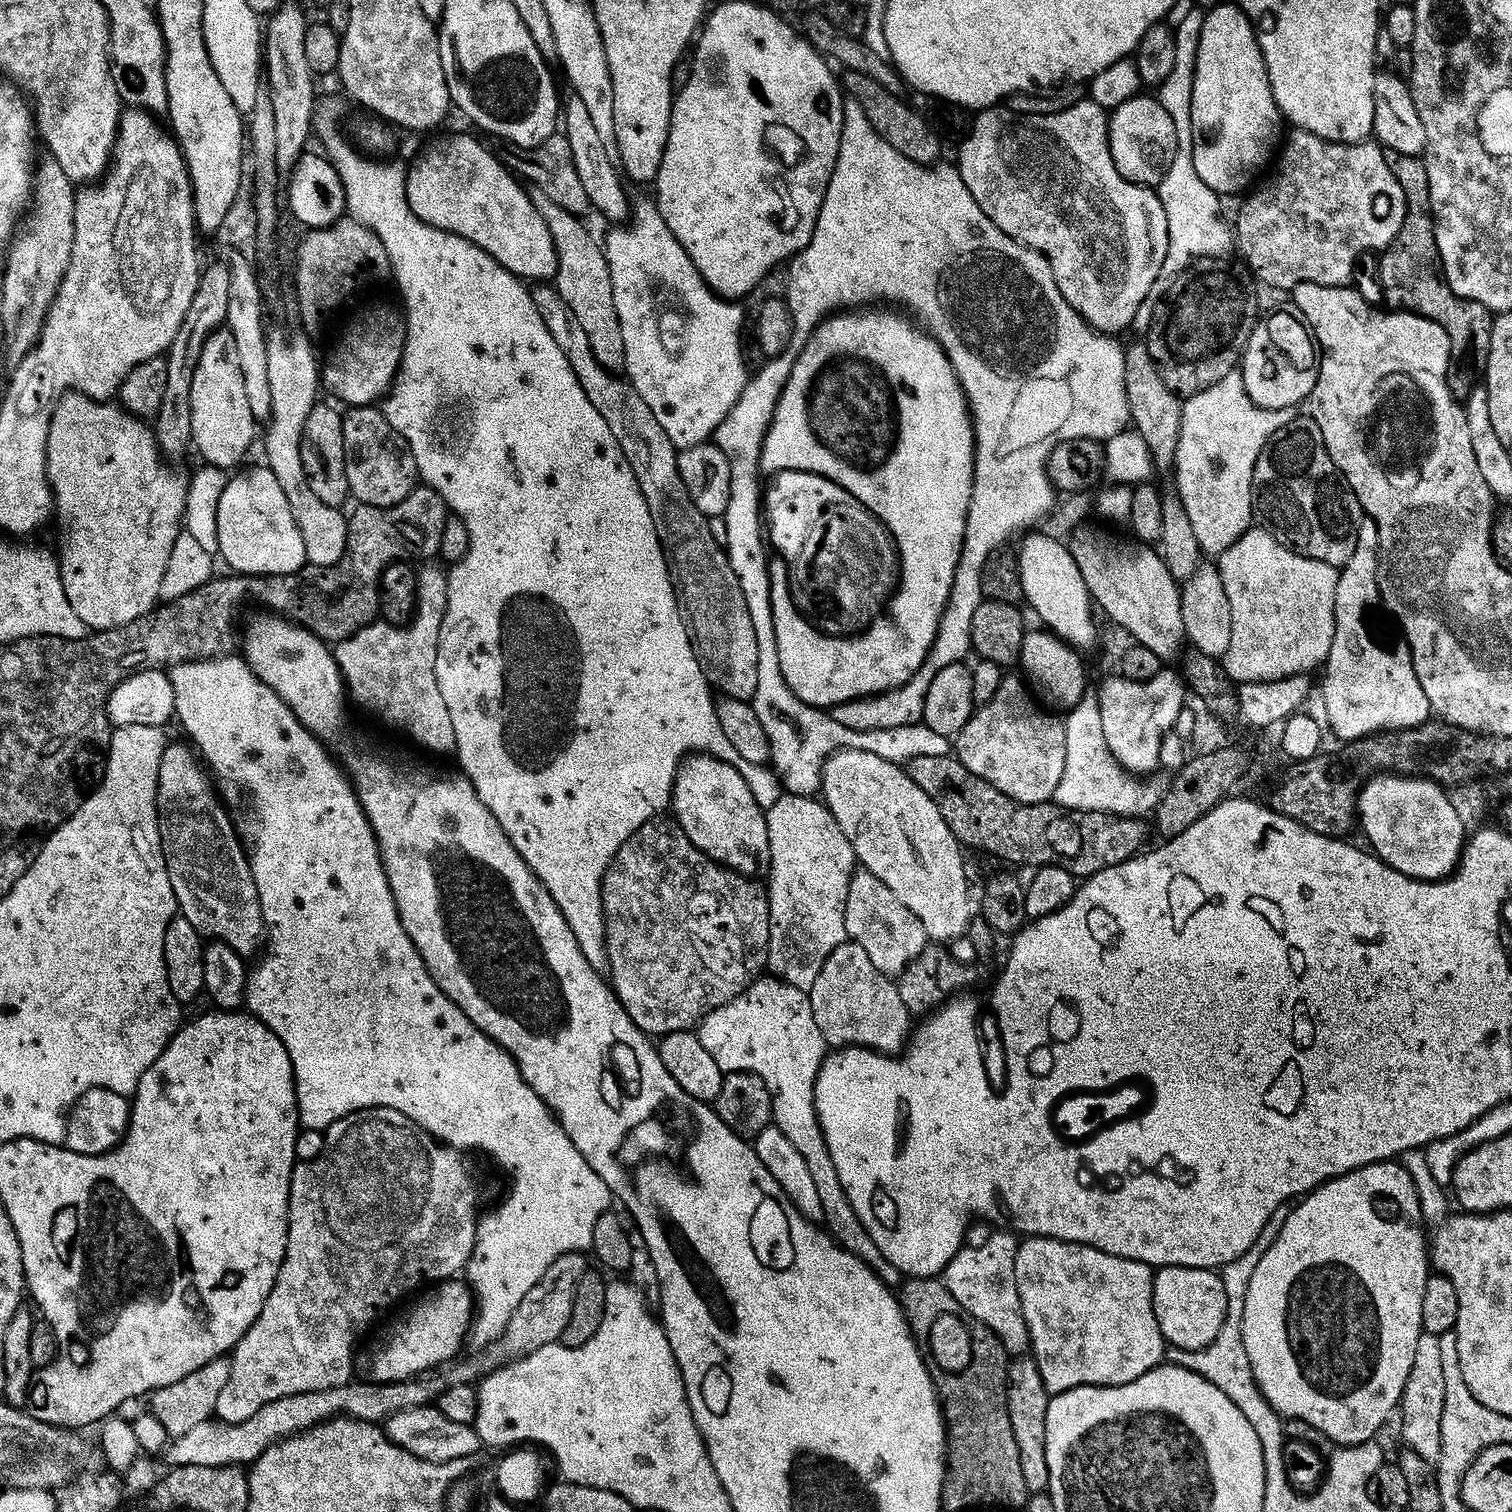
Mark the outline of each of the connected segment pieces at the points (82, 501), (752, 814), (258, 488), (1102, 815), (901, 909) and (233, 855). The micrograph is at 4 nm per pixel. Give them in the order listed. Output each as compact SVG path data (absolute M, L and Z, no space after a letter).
M65 393L52 411L44 447L44 469L56 518L66 526L59 552L60 577L67 601L91 631L120 628L147 615L159 601L170 552L185 521L189 479L164 463L153 429L112 402Z
M689 754L676 769L671 811L680 829L717 864L749 878L767 873L770 862L766 812L758 806L746 778L733 764L707 754Z
M266 466L237 471L227 481L218 500L217 532L219 559L229 564L231 571L249 578L281 576L305 567L302 534L290 514L290 502L278 486L278 478Z
M952 754L940 757L933 755L915 757L906 764L906 771L938 806L946 825L953 831L961 845L970 844L994 856L1005 856L1012 864L1032 864L1031 866L1057 864L1077 878L1087 878L1098 870L1126 862L1145 847L1143 844L1148 836L1148 828L1143 824L1145 822L1143 819L1135 816L1116 816L1112 812L1083 812L1077 808L1065 810L1055 802L1023 804L1002 794L1002 790L990 786L986 778L978 778L978 774L966 770L966 766L962 766L962 762Z
M865 870L853 872L850 878L850 890L846 894L846 930L848 939L862 946L862 950L870 954L870 962L890 977L901 973L911 960L925 951L922 922L895 897L890 887Z
M165 743L158 774L156 817L160 845L166 862L166 874L174 890L179 915L184 916L186 922L190 922L190 926L194 926L194 930L200 932L201 937L209 941L220 940L243 958L248 958L256 947L261 947L262 937L266 932L264 919L260 917L258 890L254 886L252 867L248 864L246 848L241 837L240 840L236 837L236 828L232 825L227 810L212 793L213 781L208 781L204 777L205 769L197 753L187 743L184 744Z

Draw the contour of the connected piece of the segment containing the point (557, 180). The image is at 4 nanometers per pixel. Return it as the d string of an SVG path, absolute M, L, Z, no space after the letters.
M554 134L546 138L546 142L533 148L519 148L516 144L507 142L500 142L497 145L494 151L499 156L500 163L521 181L527 182L532 188L542 190L542 194L546 194L550 202L562 206L562 210L579 217L585 215L584 211L589 211L590 205L586 198L586 190L582 186L582 181L578 179L578 170L574 170L570 142L564 135Z

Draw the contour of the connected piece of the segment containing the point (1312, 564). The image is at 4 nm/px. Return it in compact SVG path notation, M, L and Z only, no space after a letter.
M1252 526L1247 532L1243 532L1226 551L1220 553L1218 569L1230 610L1230 642L1222 657L1222 667L1229 680L1244 684L1259 680L1285 679L1287 676L1311 673L1311 668L1319 669L1323 665L1324 661L1328 659L1330 642L1334 636L1334 626L1336 625L1334 622L1334 590L1338 575L1337 568L1326 562L1318 562L1314 558L1299 556L1296 552L1291 552L1286 546L1282 546L1272 535L1261 530L1259 526Z

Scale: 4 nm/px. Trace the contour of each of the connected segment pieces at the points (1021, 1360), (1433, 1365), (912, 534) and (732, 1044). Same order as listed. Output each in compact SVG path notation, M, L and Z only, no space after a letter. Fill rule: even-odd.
M1020 1354L1008 1365L1008 1409L1010 1426L1014 1426L1014 1439L1018 1444L1018 1457L1022 1475L1029 1493L1048 1492L1050 1466L1046 1466L1046 1406L1050 1393L1042 1382L1042 1374L1031 1355Z
M1422 1334L1418 1346L1414 1349L1414 1366L1406 1378L1404 1393L1398 1405L1400 1432L1404 1435L1407 1448L1420 1454L1422 1458L1439 1461L1442 1450L1442 1410L1446 1402L1446 1374L1439 1336Z
M844 310L839 314L829 315L827 318L820 321L815 328L812 329L812 335L807 337L803 341L804 349L796 356L796 361L792 364L792 369L789 370L788 376L786 372L786 379L783 381L782 387L779 389L778 395L774 400L774 407L772 415L766 425L766 431L764 434L764 443L761 446L760 458L763 465L783 467L785 465L792 465L793 467L812 467L816 468L818 472L828 472L828 476L833 476L835 480L840 480L840 484L844 484L844 488L852 488L852 492L856 492L856 496L860 496L860 500L864 500L864 504L872 504L872 508L876 508L876 512L880 512L880 516L884 516L884 520L888 520L888 524L892 524L892 532L896 532L896 536L900 536L900 548L904 548L904 588L900 588L899 596L896 596L895 604L892 604L892 613L889 617L883 619L876 628L872 628L872 632L868 632L868 636L862 637L861 640L848 640L847 642L841 642L841 640L831 640L827 634L816 631L815 627L810 622L805 622L802 619L802 614L792 612L790 606L784 602L778 602L778 610L772 610L773 614L773 630L774 638L777 639L777 656L778 666L781 668L782 678L784 679L787 688L792 690L798 698L804 703L812 704L816 708L823 708L825 710L831 709L838 704L845 704L847 700L858 700L865 696L874 696L881 692L888 692L891 688L897 688L902 686L908 679L910 679L917 670L922 666L922 662L927 658L930 646L934 642L936 637L936 631L938 630L938 622L940 621L941 614L944 613L944 607L948 601L948 595L952 589L952 579L954 578L954 570L956 569L956 563L960 561L960 549L964 546L964 527L966 526L966 518L968 517L968 503L972 497L972 457L974 455L974 433L972 431L972 418L970 415L970 409L963 390L960 388L958 378L954 374L954 370L948 365L947 362L939 362L940 364L924 364L924 356L937 356L941 355L940 343L937 342L933 336L928 335L927 331L923 327L915 326L912 328L913 321L911 319L903 320L899 316L899 311L888 310L892 312L868 312L872 310ZM816 360L816 364L820 369L812 376L812 363Z
M771 974L761 975L737 996L708 1012L698 1025L698 1035L702 1046L706 1046L706 1051L714 1057L714 1062L718 1062L724 1073L756 1072L762 1078L762 1082L765 1082L771 1096L773 1123L776 1123L806 1159L806 1166L809 1167L814 1186L817 1187L818 1198L822 1201L823 1223L829 1235L858 1258L862 1258L862 1262L866 1262L866 1266L870 1266L870 1270L874 1270L874 1274L878 1274L878 1278L884 1284L899 1285L902 1280L901 1272L894 1266L894 1262L885 1258L882 1250L878 1250L874 1238L870 1238L866 1226L862 1226L862 1218L858 1218L854 1213L848 1198L849 1191L838 1178L838 1172L821 1132L816 1114L815 1089L817 1072L827 1055L828 1045L822 1038L822 1030L818 1030L818 1022L814 1022L814 1010L810 1010L808 994Z

